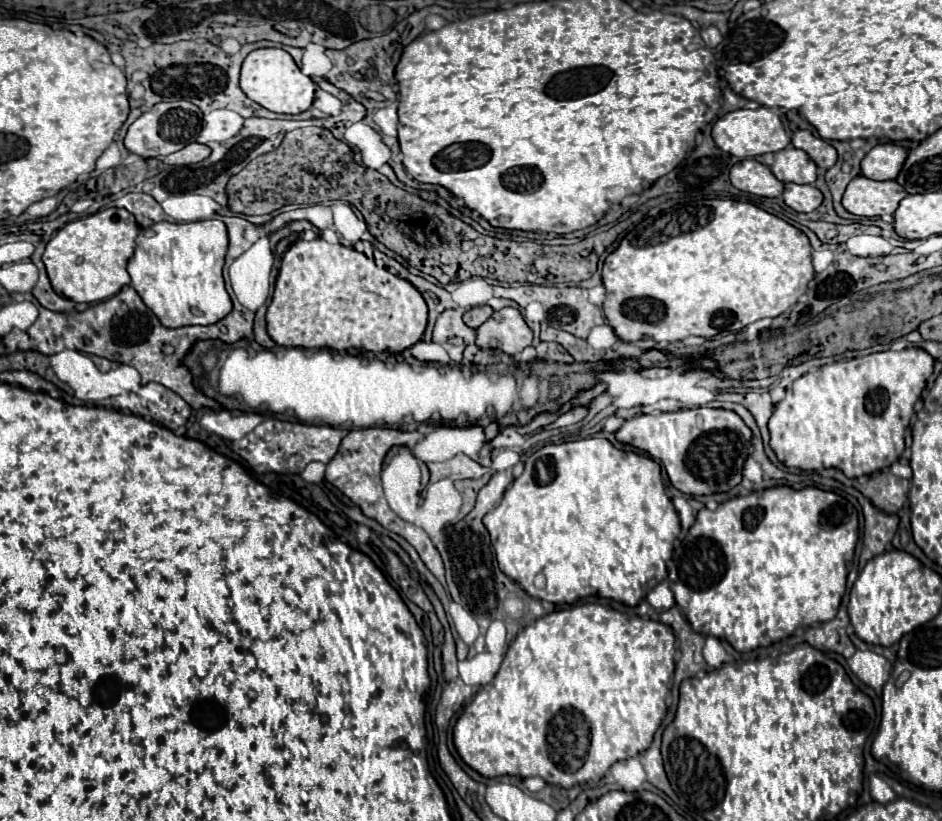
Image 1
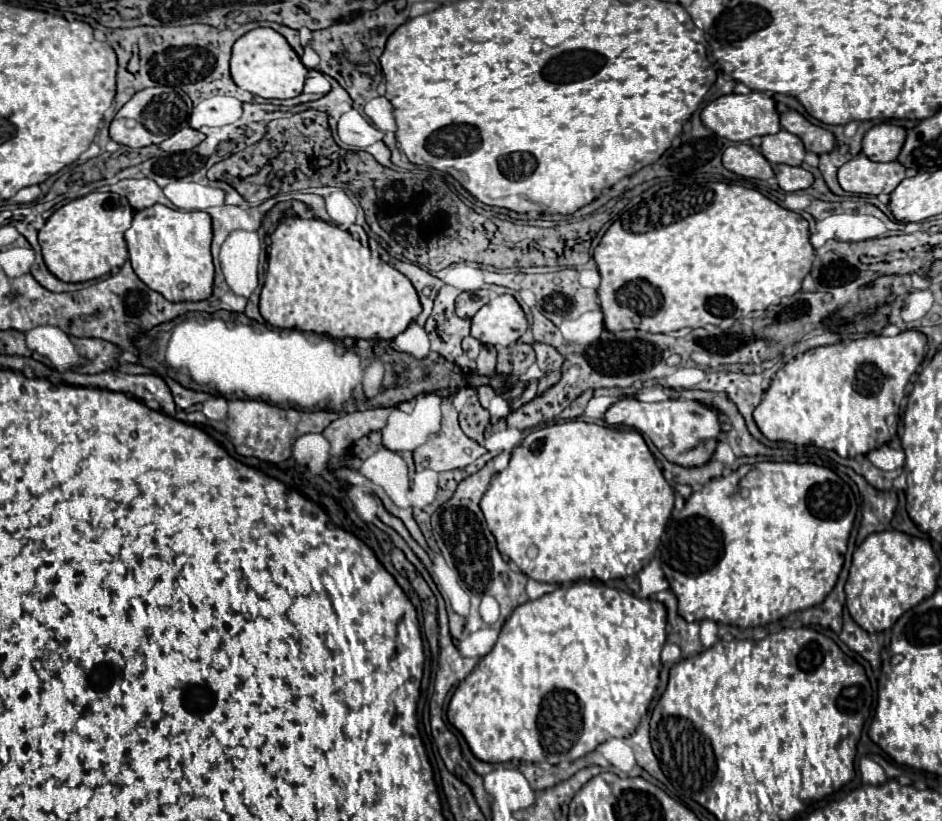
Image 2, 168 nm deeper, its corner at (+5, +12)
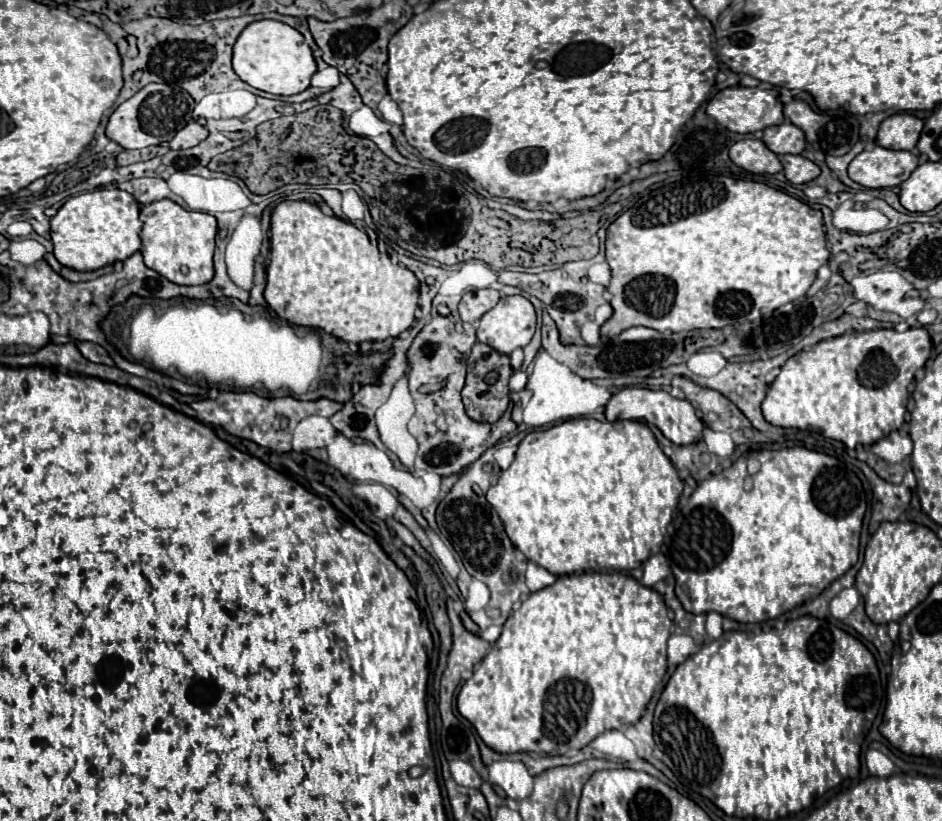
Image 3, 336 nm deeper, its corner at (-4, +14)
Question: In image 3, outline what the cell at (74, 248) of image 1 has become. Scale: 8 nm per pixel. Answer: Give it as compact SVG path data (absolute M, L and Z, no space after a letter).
M96 188L66 200L66 204L50 220L54 256L60 264L74 270L98 270L116 260L126 260L140 250L142 222L138 218L140 204L132 194L118 188Z

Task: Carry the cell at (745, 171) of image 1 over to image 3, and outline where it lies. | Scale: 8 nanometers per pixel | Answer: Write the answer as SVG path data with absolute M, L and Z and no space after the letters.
M740 140L730 146L730 160L752 174L776 174L782 170L778 156L762 140Z

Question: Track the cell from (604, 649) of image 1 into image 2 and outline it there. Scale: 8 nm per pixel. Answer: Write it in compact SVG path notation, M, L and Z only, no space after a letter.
M579 582L575 586L561 586L551 594L541 596L539 600L529 600L523 606L515 608L515 612L507 618L507 622L501 628L499 640L493 646L493 650L479 660L475 670L457 686L457 690L451 696L449 708L447 708L447 720L463 734L465 742L469 744L471 752L489 764L497 762L533 762L533 764L559 764L559 762L573 762L577 758L583 758L591 754L599 744L611 740L611 738L625 738L639 726L641 718L647 714L647 708L653 700L653 694L657 690L659 682L659 670L661 670L661 648L667 638L667 610L657 600L641 600L631 592L609 588L605 584L589 584Z

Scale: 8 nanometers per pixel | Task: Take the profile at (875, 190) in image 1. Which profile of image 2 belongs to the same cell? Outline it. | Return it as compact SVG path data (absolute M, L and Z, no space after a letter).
M857 154L853 160L849 160L839 168L839 184L845 192L851 192L851 194L867 194L867 196L879 196L881 192L891 194L903 178L905 178L905 168L899 162L879 164L879 162L871 162L863 154Z

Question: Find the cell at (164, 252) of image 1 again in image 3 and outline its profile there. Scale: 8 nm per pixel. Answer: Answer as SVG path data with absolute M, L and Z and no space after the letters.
M158 200L144 204L140 208L140 220L144 222L142 238L142 256L144 264L170 282L182 286L206 284L214 276L212 256L214 256L214 238L216 238L216 218L206 212L184 210L172 200Z

